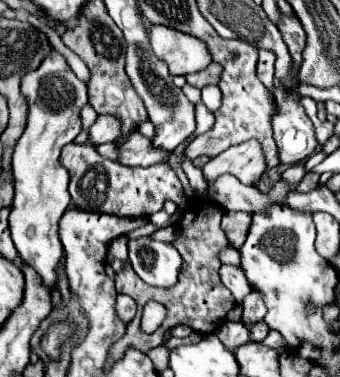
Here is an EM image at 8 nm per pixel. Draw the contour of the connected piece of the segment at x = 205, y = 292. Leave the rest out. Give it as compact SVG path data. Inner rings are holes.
M191 203L179 223L181 229L181 239L177 239L177 251L181 253L183 264L181 267L181 277L177 281L177 285L173 285L171 289L149 289L149 285L145 281L141 281L141 277L137 277L137 273L133 273L133 269L123 269L119 273L115 273L115 287L117 293L125 293L129 297L135 299L137 303L137 315L135 319L127 325L127 335L113 345L109 361L119 359L127 349L139 349L139 351L149 351L157 345L161 345L163 341L163 333L175 325L187 325L197 333L215 333L217 327L223 323L225 315L229 309L233 309L235 301L231 299L231 293L227 291L227 287L221 283L219 279L219 251L223 247L229 245L223 229L221 229L221 217L223 217L223 209L221 205L215 203ZM147 301L157 301L167 309L167 317L163 321L163 325L147 335L141 331L139 323L141 323L141 313L143 313L143 305Z

